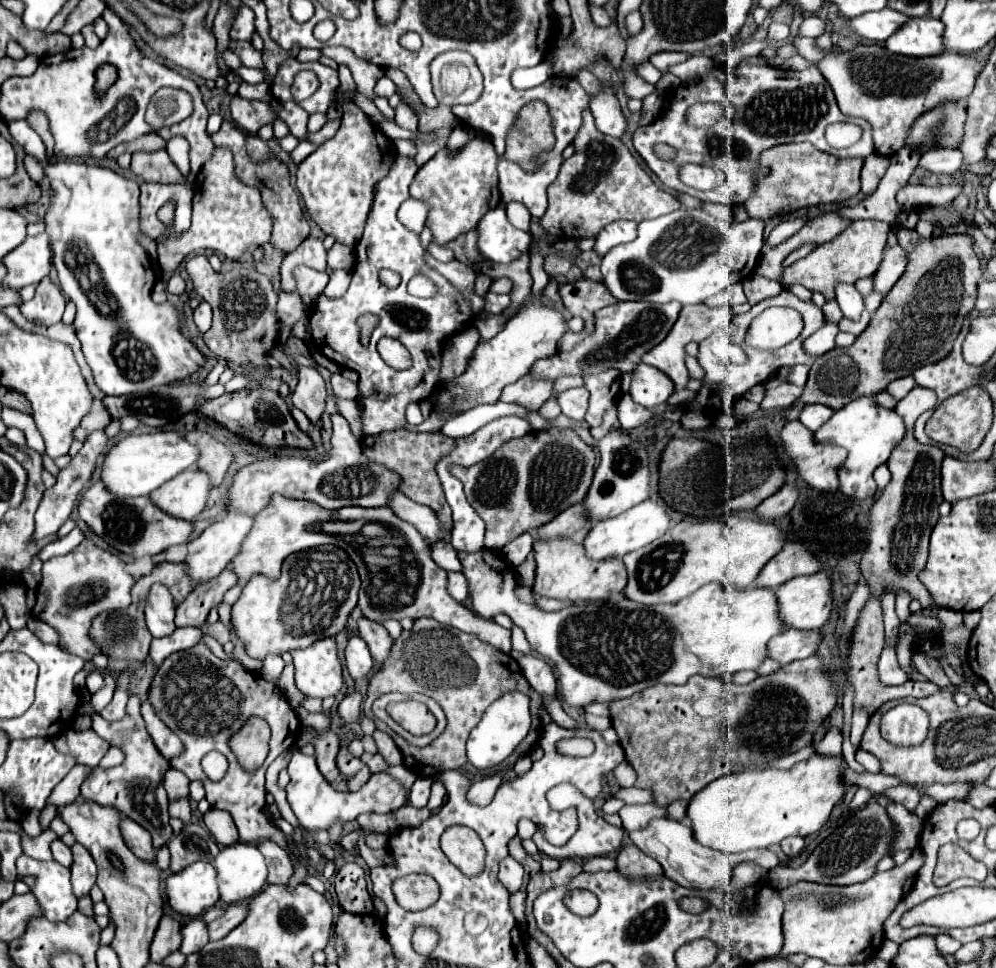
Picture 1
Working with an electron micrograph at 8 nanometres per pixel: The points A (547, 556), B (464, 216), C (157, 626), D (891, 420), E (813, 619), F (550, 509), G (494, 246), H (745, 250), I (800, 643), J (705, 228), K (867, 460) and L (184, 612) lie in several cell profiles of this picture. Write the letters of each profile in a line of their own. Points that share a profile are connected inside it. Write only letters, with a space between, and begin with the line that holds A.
A
B
C
D K
E
F
G
H J
I
L

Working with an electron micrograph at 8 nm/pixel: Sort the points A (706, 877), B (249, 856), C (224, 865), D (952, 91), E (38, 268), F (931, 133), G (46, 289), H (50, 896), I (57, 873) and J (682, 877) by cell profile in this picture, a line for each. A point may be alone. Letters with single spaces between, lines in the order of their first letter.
A J
B C
D
E
F
G
H I

